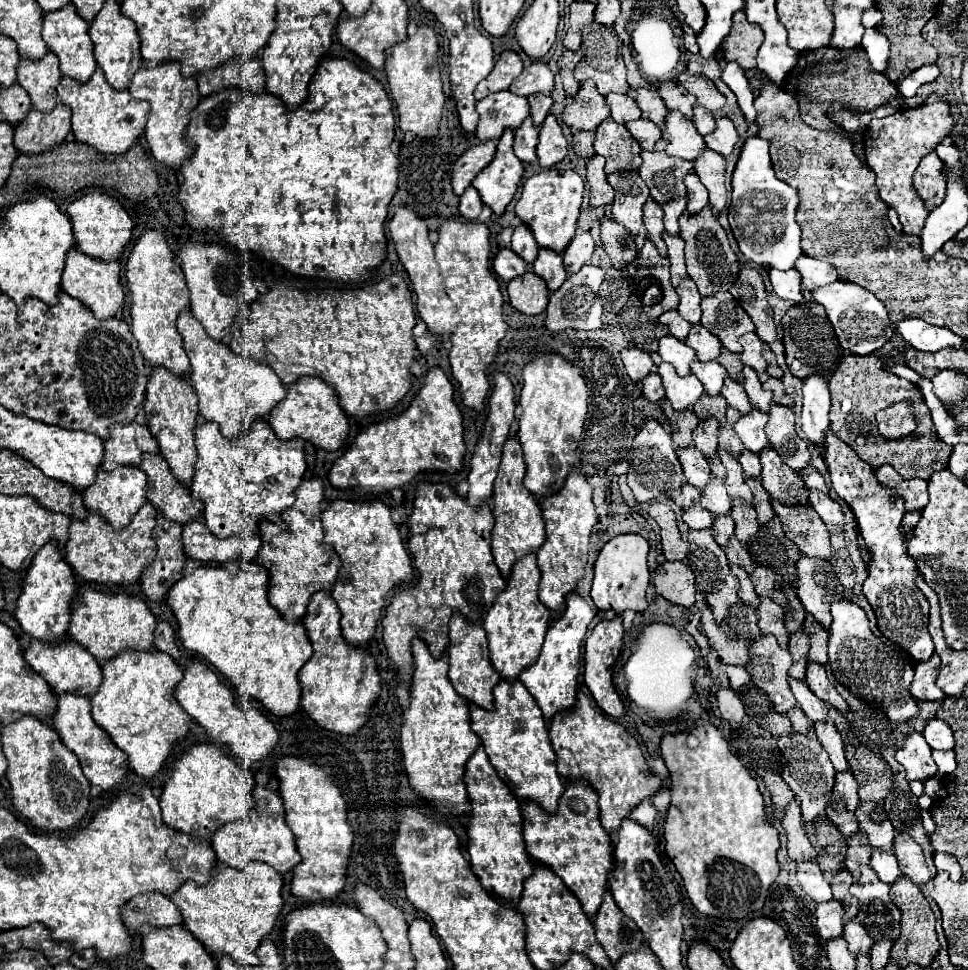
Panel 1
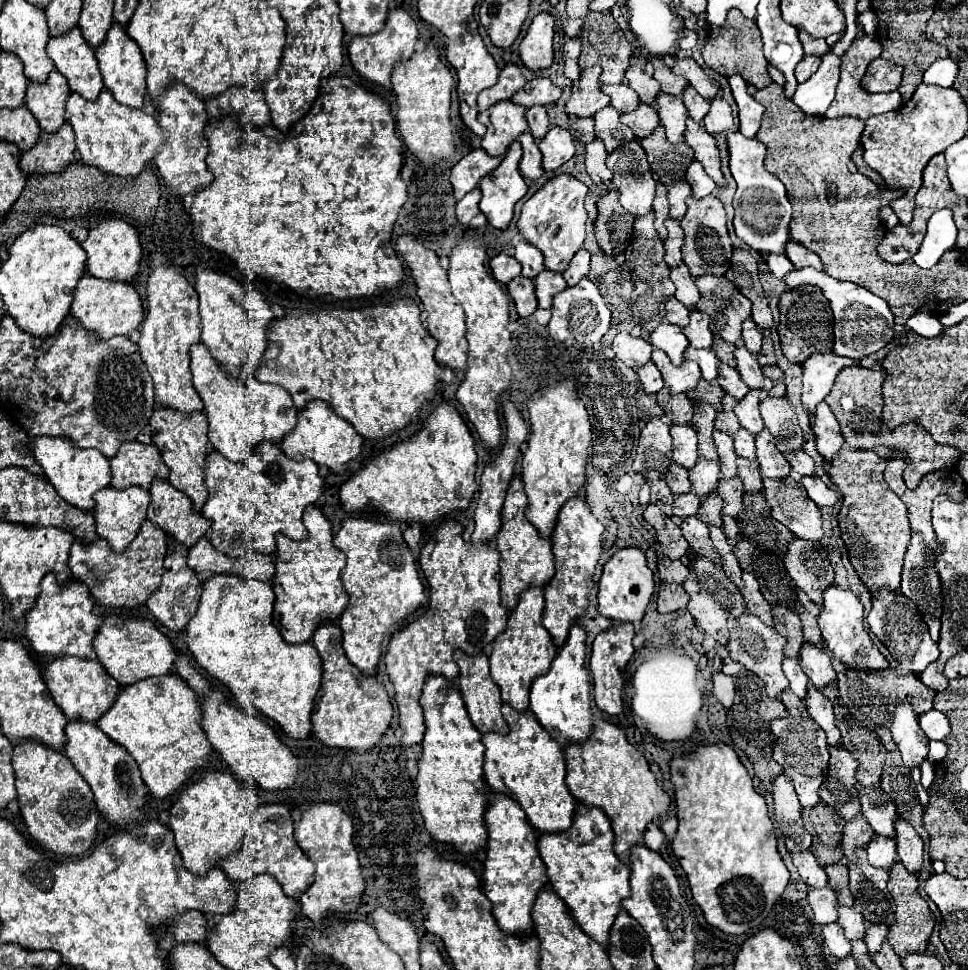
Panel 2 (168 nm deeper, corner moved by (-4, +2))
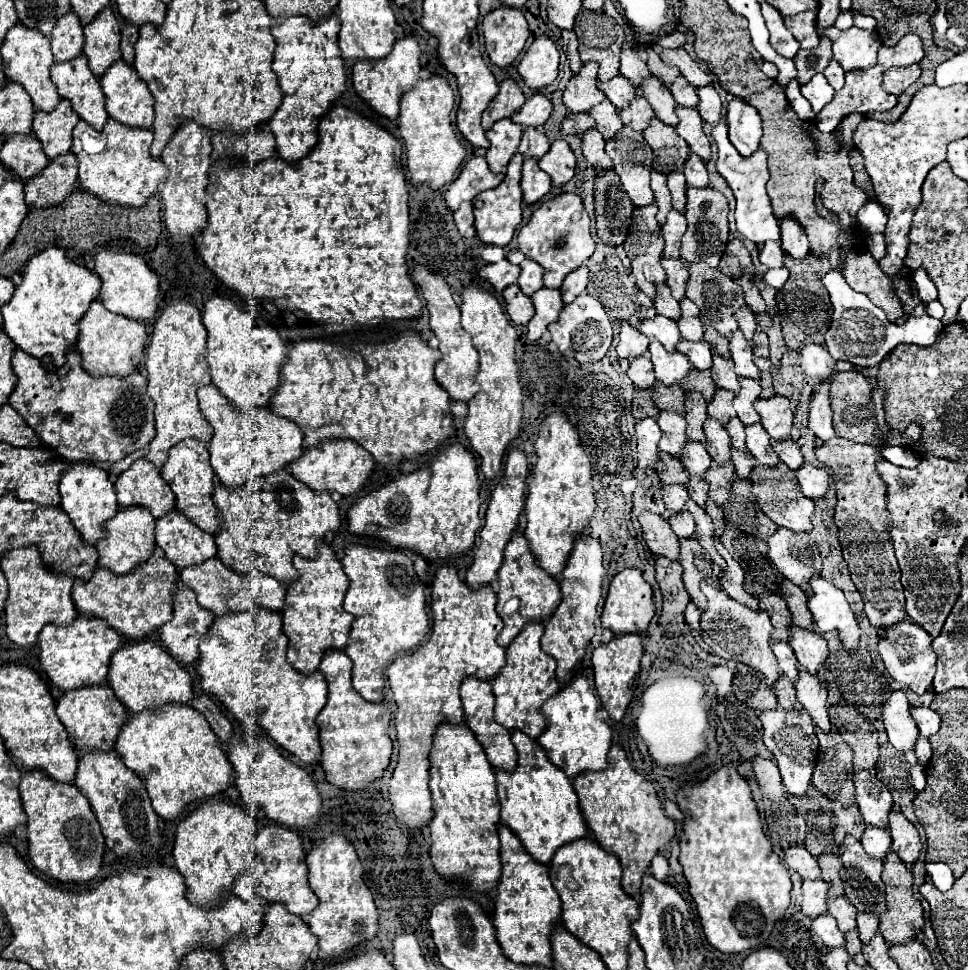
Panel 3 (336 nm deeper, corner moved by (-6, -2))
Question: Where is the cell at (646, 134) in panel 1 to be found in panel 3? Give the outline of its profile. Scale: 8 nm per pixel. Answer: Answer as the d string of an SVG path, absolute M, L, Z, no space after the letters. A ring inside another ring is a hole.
M636 96L626 110L620 110L620 120L624 122L624 126L634 128L636 132L644 132L650 126L652 118L654 110L642 96Z

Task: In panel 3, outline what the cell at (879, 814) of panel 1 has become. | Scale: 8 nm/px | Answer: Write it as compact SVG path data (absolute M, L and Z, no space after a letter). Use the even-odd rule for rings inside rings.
M856 772L854 786L856 786L856 804L866 824L888 830L888 814L892 812L890 790L882 782L878 782L874 772Z

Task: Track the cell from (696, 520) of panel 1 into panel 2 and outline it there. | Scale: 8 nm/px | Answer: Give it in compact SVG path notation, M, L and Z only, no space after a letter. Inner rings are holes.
M686 492L682 496L676 496L674 498L674 516L680 516L680 518L688 518L692 514L696 514L696 510L700 508L700 500L698 496L694 496L692 492Z

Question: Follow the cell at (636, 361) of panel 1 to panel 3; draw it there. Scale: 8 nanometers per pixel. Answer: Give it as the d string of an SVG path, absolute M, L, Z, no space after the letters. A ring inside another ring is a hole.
M630 324L620 326L618 346L616 346L616 352L618 352L620 358L634 360L634 358L646 356L648 354L648 344L650 344L650 340L642 332L632 328Z

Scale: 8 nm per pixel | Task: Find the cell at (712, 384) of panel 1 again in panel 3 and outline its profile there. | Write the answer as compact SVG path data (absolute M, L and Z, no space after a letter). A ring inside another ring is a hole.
M680 340L680 344L676 346L676 350L680 350L682 354L688 356L688 360L694 364L696 370L706 372L712 368L712 352L710 352L710 344L708 342L688 342L688 340Z

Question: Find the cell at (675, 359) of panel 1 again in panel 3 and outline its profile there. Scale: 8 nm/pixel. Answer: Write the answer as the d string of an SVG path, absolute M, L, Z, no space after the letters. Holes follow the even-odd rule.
M654 316L650 320L644 320L638 330L650 340L658 340L668 352L676 352L676 346L680 342L680 330L676 326L676 320L670 320L666 316Z

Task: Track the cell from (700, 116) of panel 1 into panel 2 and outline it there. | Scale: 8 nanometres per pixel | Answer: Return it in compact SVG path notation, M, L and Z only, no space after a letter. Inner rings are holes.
M690 84L684 86L682 100L684 100L684 106L686 106L688 114L690 114L696 122L702 122L704 116L706 116L706 112L710 110L710 104L708 104L708 102L706 102Z

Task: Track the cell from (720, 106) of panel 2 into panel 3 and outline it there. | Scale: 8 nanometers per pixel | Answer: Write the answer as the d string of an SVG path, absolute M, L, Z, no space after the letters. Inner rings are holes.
M704 86L698 90L698 98L700 98L698 112L702 120L708 124L718 124L722 120L722 102L718 92L712 86Z

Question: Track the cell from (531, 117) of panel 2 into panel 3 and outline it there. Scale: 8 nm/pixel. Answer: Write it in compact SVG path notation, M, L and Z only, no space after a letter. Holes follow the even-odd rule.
M524 128L524 134L522 134L522 142L518 146L518 152L526 158L540 158L548 152L550 148L550 142L544 134L542 128Z

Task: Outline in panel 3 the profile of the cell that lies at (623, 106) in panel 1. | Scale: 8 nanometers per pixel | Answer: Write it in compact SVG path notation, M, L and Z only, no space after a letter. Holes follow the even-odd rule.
M616 76L608 82L600 82L598 88L606 94L606 98L618 108L624 110L628 108L628 104L632 102L632 98L636 96L636 88L632 86L630 80L626 80L624 76Z

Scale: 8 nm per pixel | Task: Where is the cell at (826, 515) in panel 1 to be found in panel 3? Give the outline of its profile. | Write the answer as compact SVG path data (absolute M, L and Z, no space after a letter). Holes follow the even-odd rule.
M804 462L800 472L796 472L796 478L798 478L802 494L806 498L816 500L816 498L826 496L828 486L830 486L830 476L828 476L828 472L824 472L824 468L816 468L816 466Z

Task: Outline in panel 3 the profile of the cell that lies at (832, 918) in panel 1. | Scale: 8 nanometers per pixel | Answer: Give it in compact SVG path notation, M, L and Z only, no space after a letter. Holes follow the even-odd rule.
M804 880L802 882L802 912L810 918L818 918L828 912L828 884L824 880Z

